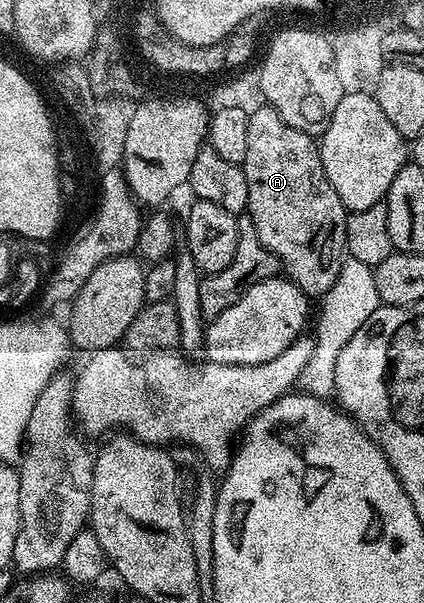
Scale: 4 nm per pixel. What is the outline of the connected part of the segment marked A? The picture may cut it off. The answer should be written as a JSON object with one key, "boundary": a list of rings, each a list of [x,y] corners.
{"boundary":[[[267,106],[252,108],[250,118],[250,147],[246,149],[246,158],[242,165],[246,174],[246,190],[248,191],[247,216],[254,222],[254,230],[258,230],[258,238],[262,238],[262,246],[270,250],[280,260],[283,275],[297,284],[304,295],[309,298],[322,298],[334,286],[346,259],[346,222],[350,215],[342,206],[342,198],[334,194],[334,186],[326,178],[326,170],[322,170],[322,158],[317,141],[302,130],[294,130],[294,126],[286,126],[282,122],[282,114]]]}

